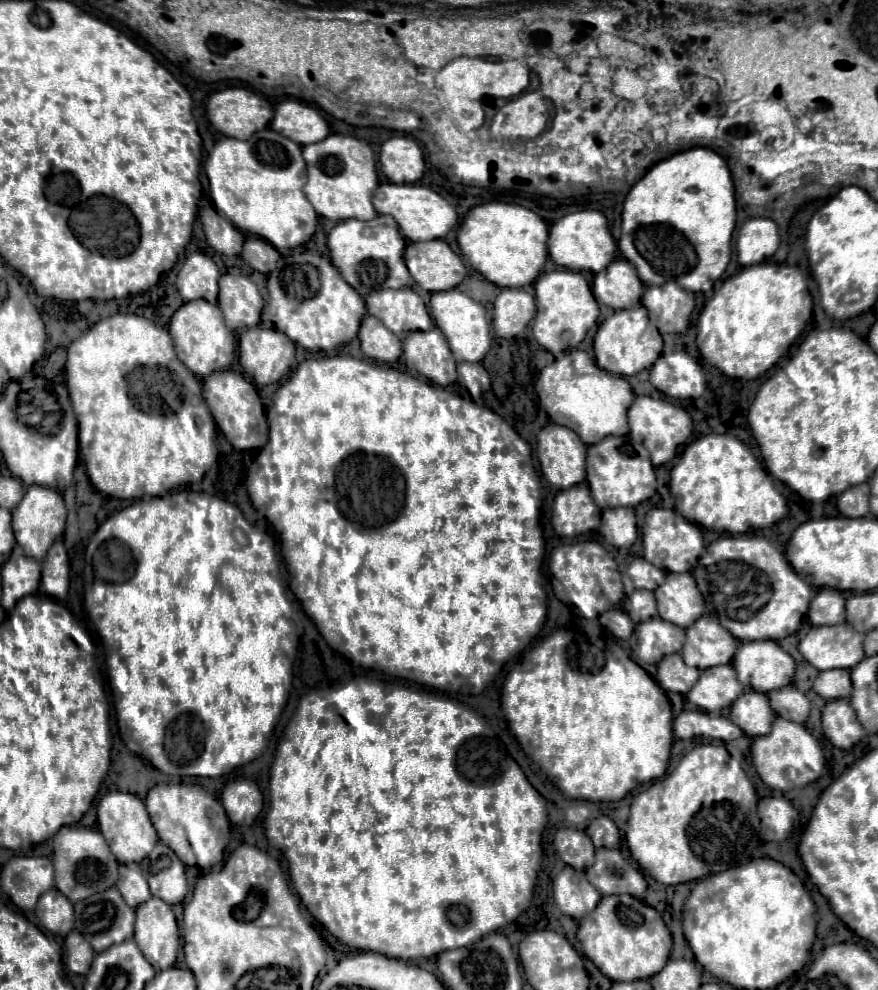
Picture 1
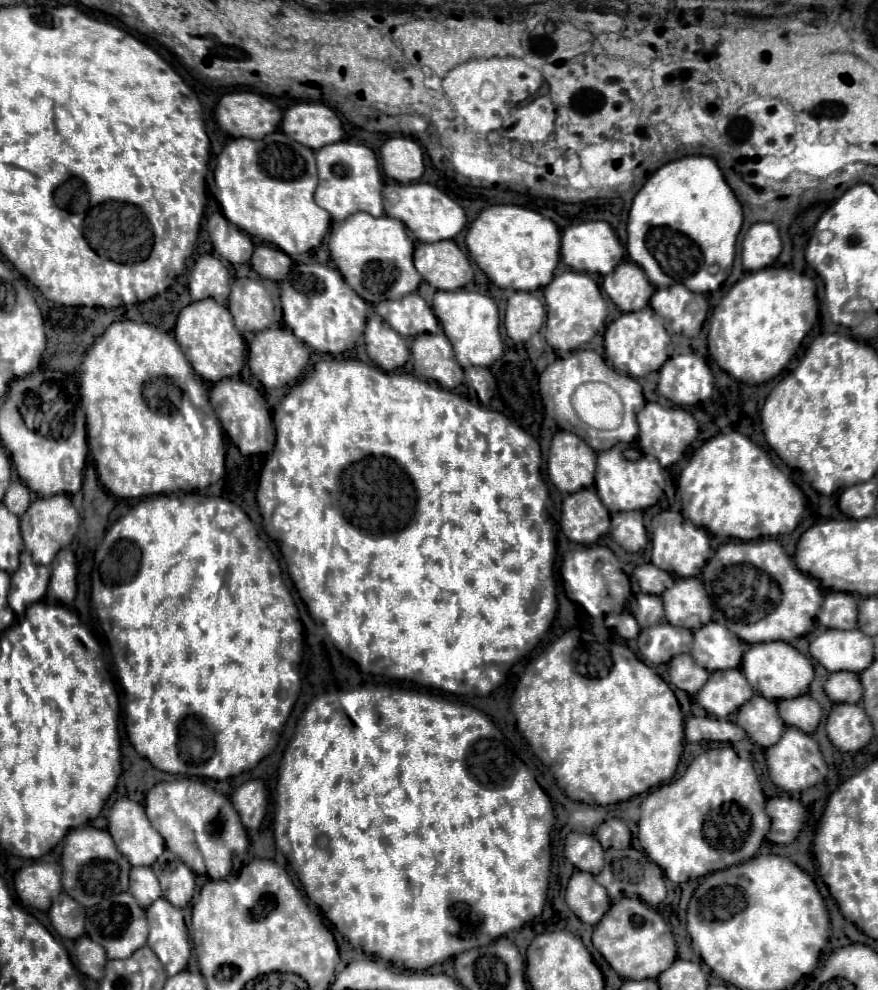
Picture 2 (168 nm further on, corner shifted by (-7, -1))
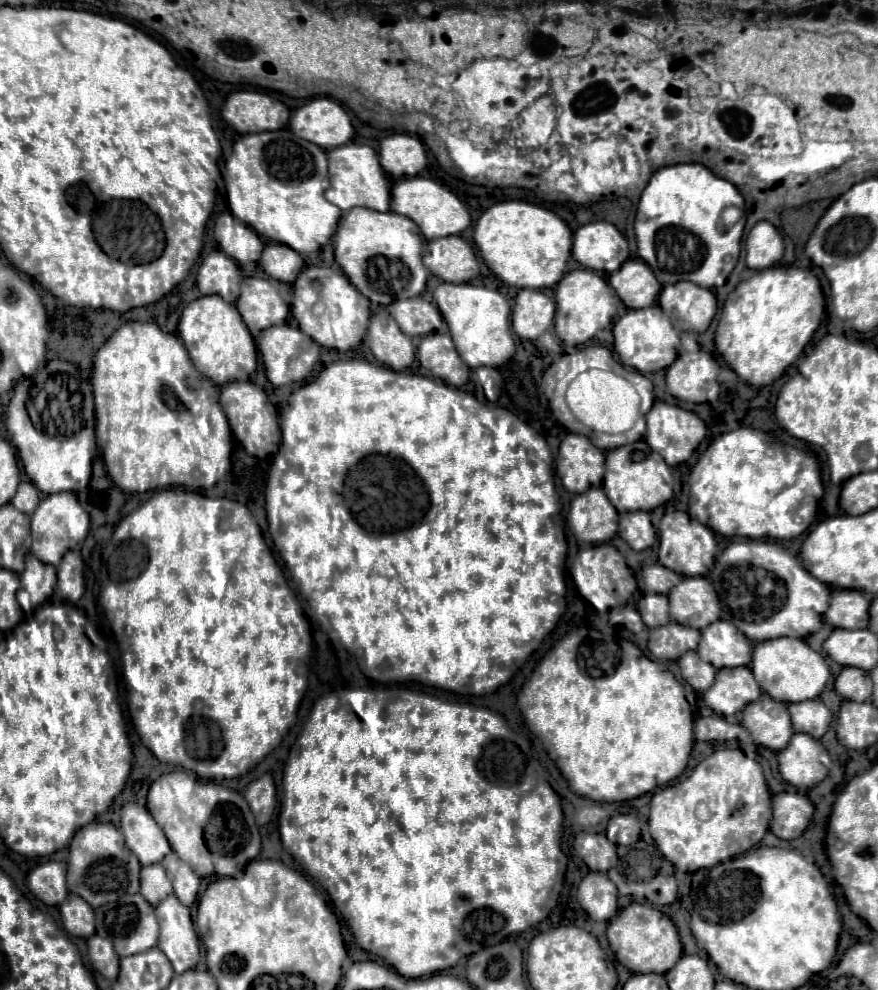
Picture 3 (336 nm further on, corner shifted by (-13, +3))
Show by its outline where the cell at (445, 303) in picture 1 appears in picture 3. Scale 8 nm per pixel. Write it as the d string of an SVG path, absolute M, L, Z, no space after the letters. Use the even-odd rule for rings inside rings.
M443 282L435 288L433 298L449 326L449 332L451 332L451 338L455 342L459 356L465 360L469 368L477 368L477 366L499 368L515 354L515 340L509 328L511 308L498 289L470 283L447 284Z

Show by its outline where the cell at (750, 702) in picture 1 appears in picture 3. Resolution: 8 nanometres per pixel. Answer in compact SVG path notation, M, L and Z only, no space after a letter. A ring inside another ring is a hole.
M769 696L747 704L741 724L749 730L755 744L765 746L773 752L783 750L793 736L787 704L769 700Z

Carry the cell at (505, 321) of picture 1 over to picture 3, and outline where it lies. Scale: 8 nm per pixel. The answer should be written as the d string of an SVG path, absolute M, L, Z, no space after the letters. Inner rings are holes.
M523 288L515 298L513 308L513 330L519 338L537 340L549 330L555 316L555 302L539 290Z

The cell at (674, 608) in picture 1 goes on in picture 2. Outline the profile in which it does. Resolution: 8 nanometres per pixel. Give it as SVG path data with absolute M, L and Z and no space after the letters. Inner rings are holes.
M677 578L663 594L665 618L673 626L697 630L711 620L709 596L697 578Z

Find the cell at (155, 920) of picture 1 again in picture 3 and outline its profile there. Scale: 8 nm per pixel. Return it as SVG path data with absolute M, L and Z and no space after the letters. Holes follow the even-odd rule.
M169 894L155 908L155 916L159 920L159 948L171 960L175 974L195 968L201 954L189 908Z

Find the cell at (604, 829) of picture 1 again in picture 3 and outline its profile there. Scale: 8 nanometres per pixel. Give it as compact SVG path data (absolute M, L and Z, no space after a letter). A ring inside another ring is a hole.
M617 814L607 824L607 838L613 844L633 844L639 840L639 820L627 814Z

